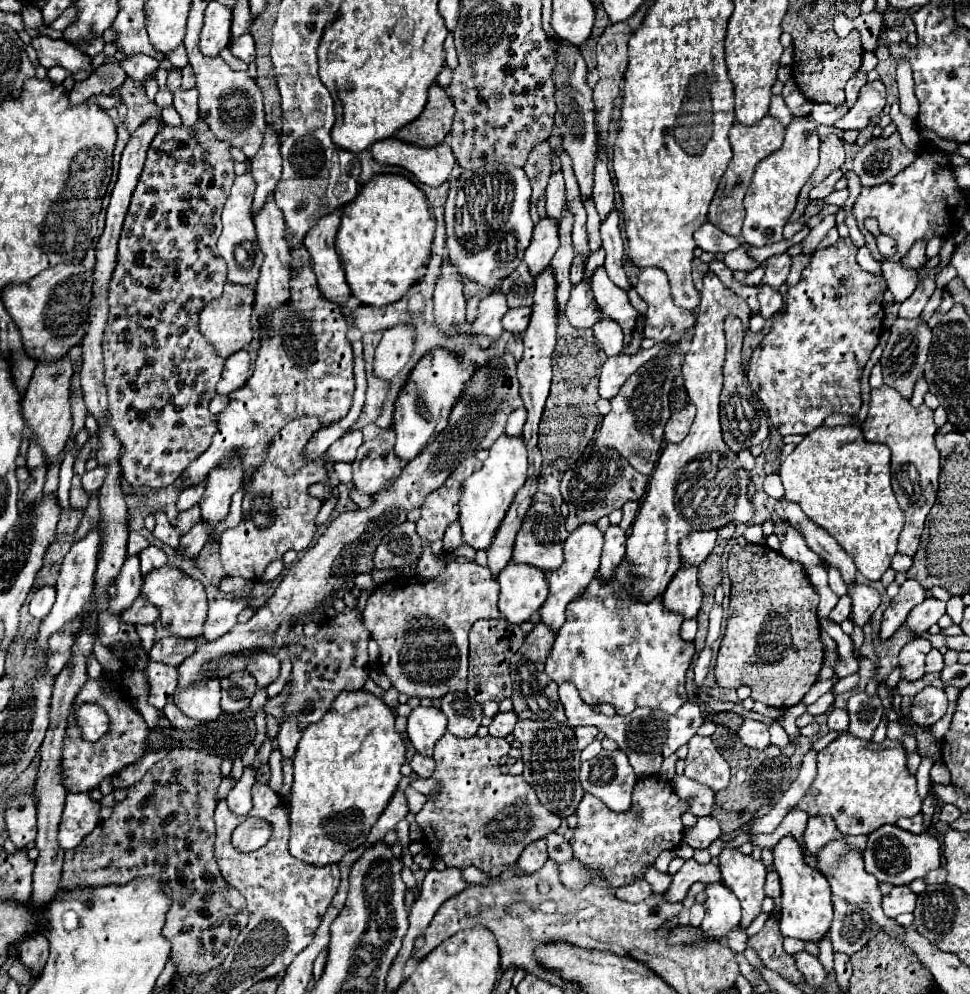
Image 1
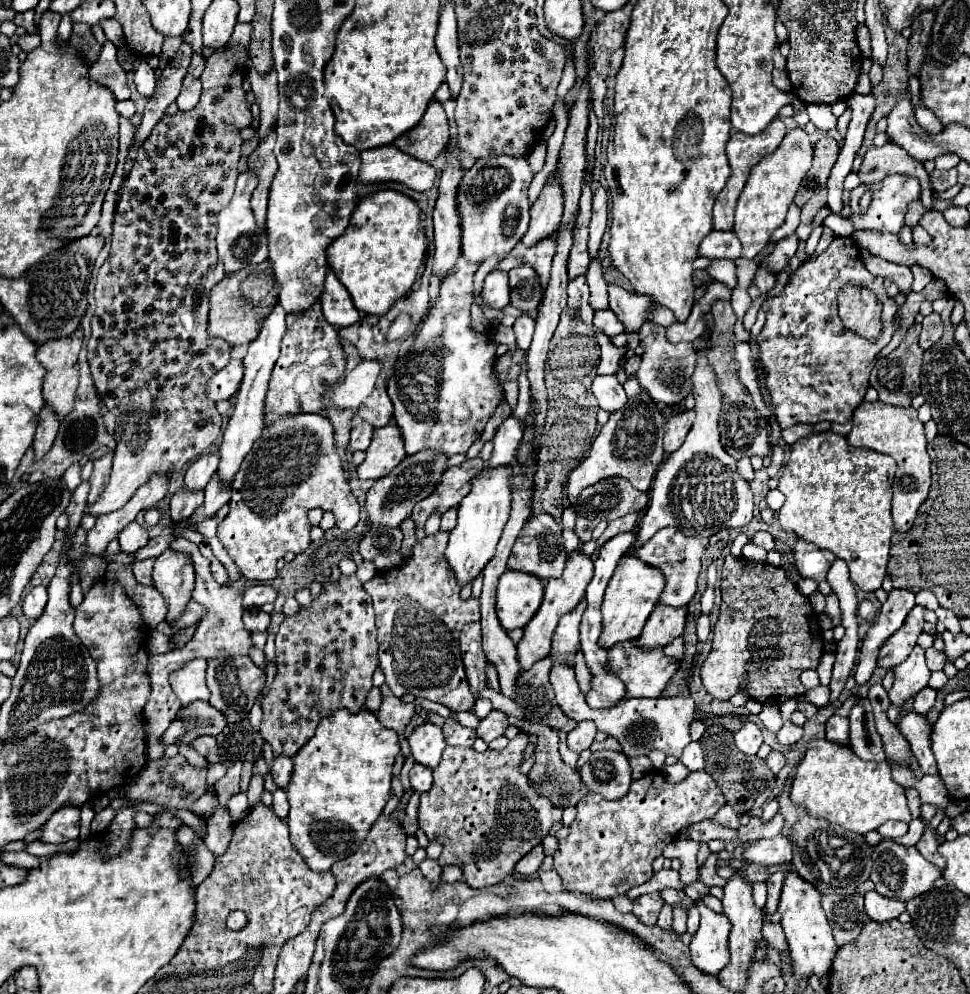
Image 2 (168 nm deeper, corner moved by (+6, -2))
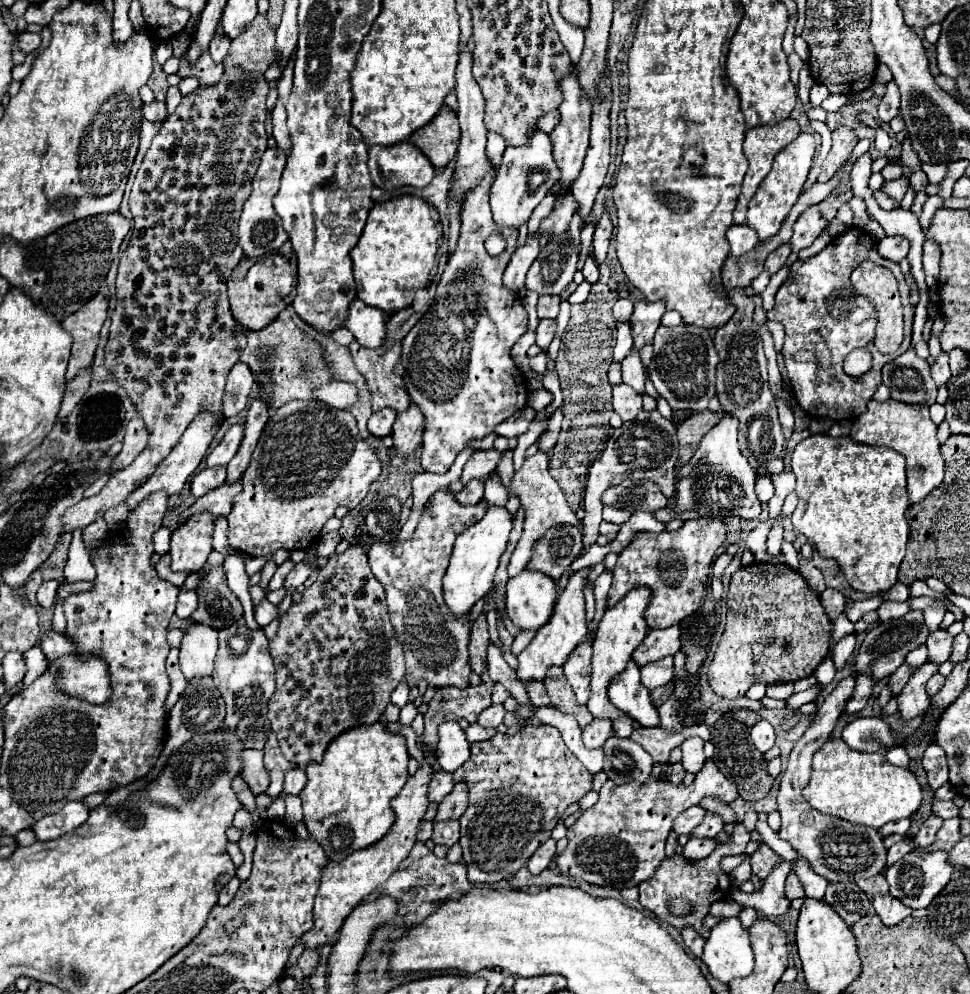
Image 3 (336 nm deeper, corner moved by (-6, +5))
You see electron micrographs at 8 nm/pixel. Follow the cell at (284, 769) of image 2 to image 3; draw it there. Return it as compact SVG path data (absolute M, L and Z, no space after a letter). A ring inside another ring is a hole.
M288 770L286 780L284 780L284 794L298 796L306 784L306 774L304 770Z

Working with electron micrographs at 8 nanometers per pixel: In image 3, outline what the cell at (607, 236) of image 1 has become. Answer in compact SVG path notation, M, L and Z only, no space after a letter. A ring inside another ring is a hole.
M640 300L634 304L634 314L630 320L630 328L632 328L632 336L634 336L634 350L642 350L646 344L650 344L654 340L654 334L660 326L660 318L664 316L666 308L664 302L656 302L656 304L648 304L646 300Z

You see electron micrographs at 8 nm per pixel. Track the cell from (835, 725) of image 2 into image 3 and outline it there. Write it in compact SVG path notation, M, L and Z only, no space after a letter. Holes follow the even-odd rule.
M858 718L846 724L842 732L842 740L860 752L880 752L886 754L896 746L896 738L884 718Z

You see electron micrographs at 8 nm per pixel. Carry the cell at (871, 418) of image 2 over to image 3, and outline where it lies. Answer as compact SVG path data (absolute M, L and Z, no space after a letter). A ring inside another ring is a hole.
M870 400L868 410L854 420L850 438L858 444L892 448L906 458L910 504L924 500L934 488L940 486L944 478L944 458L940 454L940 444L936 440L936 424L930 420L928 408L916 408L896 400L886 402Z

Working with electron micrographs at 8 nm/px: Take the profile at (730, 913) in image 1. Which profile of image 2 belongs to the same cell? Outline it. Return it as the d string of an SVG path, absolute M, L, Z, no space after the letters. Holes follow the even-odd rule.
M704 905L700 909L700 927L690 943L692 963L710 975L718 975L720 969L728 963L728 933L732 923L724 913L716 913Z

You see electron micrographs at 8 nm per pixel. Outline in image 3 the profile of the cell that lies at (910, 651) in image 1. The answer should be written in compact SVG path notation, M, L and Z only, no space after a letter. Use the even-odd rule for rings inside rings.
M926 662L898 694L898 714L902 720L912 720L930 708L930 698L924 686L926 686L926 680L936 672L938 672L938 666Z

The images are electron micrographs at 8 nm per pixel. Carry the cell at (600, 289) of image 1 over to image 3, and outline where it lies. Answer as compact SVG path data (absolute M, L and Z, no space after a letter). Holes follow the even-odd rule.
M618 324L618 342L614 346L614 362L622 362L632 348L632 334L628 324Z

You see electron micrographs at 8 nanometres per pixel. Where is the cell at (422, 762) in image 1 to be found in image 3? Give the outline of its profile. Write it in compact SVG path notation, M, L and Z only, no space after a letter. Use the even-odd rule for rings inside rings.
M442 770L434 772L434 778L432 778L430 788L428 788L428 798L430 798L430 802L436 802L436 804L442 802L442 798L444 798L446 794L450 794L452 788L454 788L454 778L452 778L452 774L442 772Z

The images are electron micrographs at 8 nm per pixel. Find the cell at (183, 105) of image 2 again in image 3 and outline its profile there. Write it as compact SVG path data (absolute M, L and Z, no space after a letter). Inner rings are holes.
M202 52L196 64L190 68L190 74L200 80L200 84L216 84L224 74L224 64L216 64L210 58L210 52Z

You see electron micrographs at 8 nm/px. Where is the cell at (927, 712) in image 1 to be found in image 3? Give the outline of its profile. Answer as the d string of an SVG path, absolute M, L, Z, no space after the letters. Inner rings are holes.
M936 672L930 680L928 680L928 684L926 684L926 690L928 690L928 696L936 696L940 690L942 690L942 686L944 686L944 676L940 674L940 672Z

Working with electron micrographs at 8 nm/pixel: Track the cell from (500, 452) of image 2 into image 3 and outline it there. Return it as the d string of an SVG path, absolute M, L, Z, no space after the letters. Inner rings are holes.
M498 476L486 480L486 492L484 492L484 498L488 500L488 504L500 506L500 508L506 506L506 502L508 502L508 492L506 492L506 488L502 486L502 482L500 482Z

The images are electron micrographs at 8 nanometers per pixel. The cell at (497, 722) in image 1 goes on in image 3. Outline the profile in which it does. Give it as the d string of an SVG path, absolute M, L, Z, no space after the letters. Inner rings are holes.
M492 704L490 708L486 708L478 716L478 724L484 726L484 728L498 728L502 724L502 720L504 720L504 714L506 714L506 710L504 710L502 704L498 704L498 706Z

